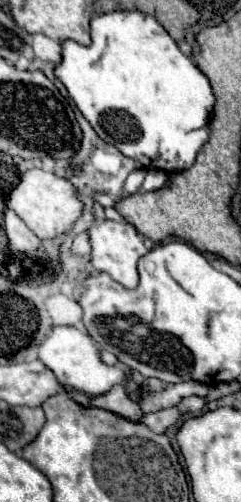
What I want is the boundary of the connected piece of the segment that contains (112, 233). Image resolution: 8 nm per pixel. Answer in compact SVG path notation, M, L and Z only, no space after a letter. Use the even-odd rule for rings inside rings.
M102 221L96 223L90 229L90 243L92 243L92 267L100 273L108 273L114 281L118 281L120 285L124 285L126 289L134 289L138 285L138 261L140 257L144 257L148 253L148 249L144 247L144 239L138 237L138 231L134 229L134 225L122 221Z

